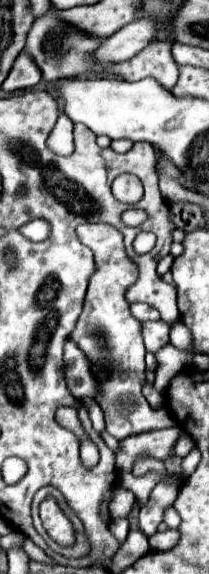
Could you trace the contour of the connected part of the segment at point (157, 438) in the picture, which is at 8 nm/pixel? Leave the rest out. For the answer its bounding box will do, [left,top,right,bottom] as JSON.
[115,427,184,474]

